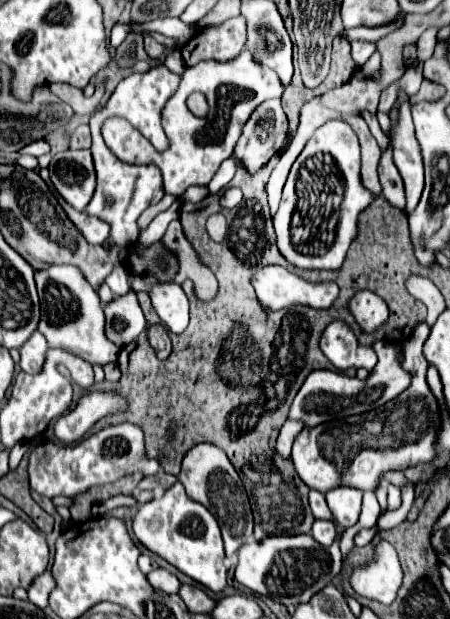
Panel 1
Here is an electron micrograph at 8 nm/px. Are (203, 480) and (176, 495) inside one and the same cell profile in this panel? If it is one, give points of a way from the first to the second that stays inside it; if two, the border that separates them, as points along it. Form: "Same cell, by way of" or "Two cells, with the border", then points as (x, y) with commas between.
Two cells, with the border (175, 480), (180, 481), (184, 485), (186, 494), (192, 500), (203, 504), (218, 521), (223, 538), (225, 556)

